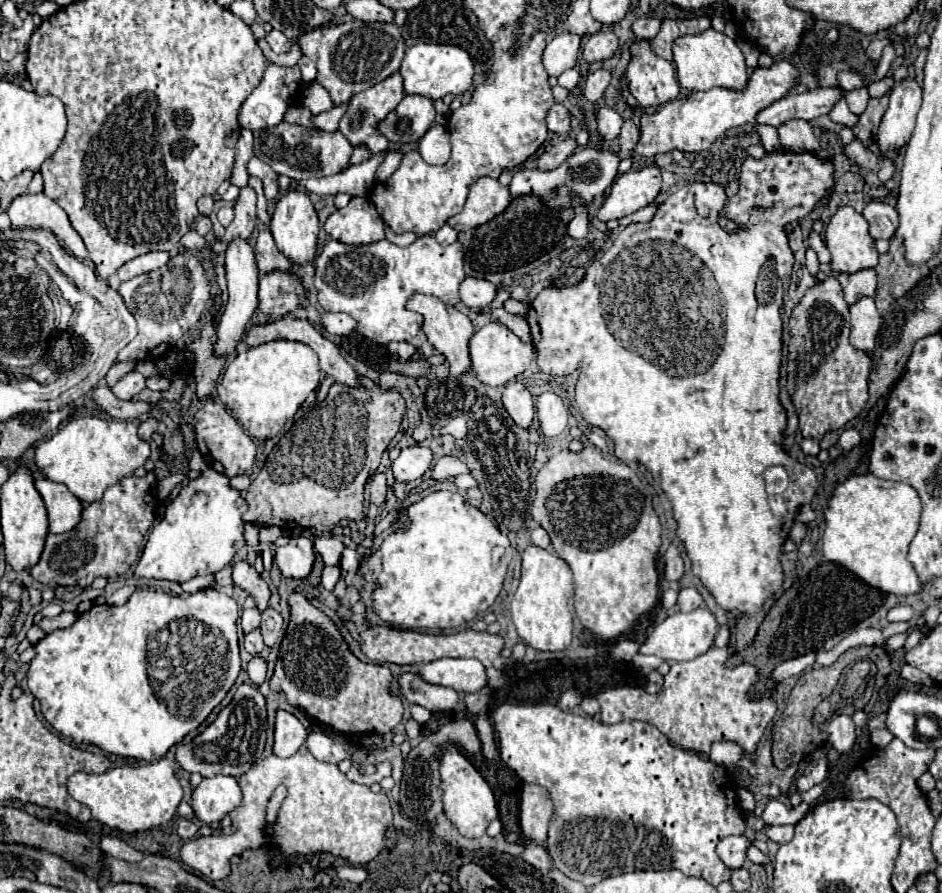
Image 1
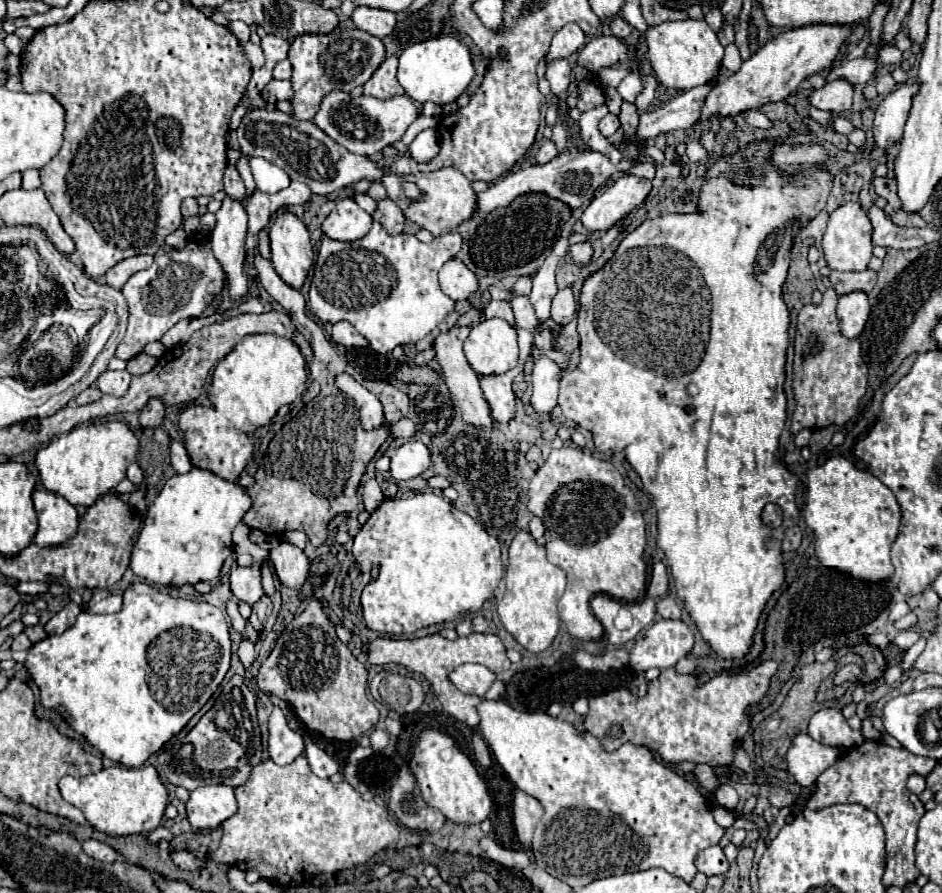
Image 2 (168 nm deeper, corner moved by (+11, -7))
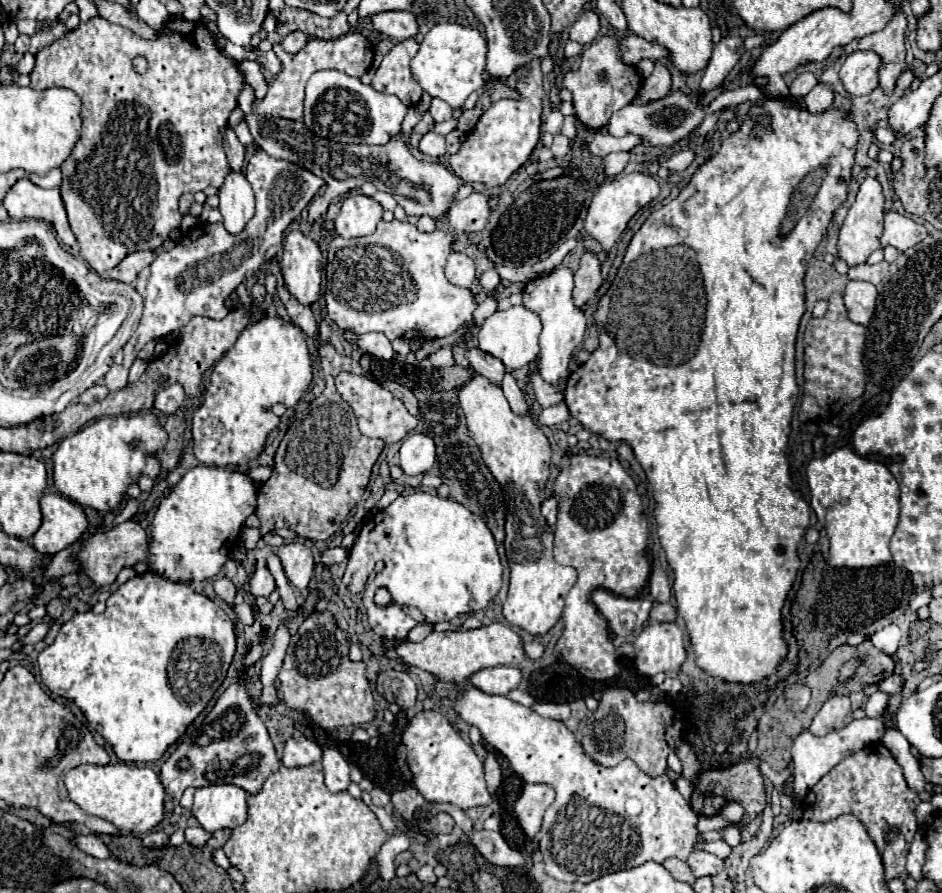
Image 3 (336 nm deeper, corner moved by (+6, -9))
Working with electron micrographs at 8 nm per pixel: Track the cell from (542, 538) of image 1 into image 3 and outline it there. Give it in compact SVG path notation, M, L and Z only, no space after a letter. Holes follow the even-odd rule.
M548 498L542 504L542 516L548 520L548 526L556 524L556 512L558 512L558 502L556 498Z

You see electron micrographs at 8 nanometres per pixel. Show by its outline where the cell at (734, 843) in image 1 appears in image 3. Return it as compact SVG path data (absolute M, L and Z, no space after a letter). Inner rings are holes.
M692 852L688 858L688 866L692 868L694 876L716 876L724 870L724 860L710 852Z

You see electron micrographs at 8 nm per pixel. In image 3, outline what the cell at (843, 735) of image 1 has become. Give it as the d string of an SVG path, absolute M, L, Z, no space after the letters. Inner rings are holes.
M832 696L824 702L810 724L814 736L826 736L832 730L840 730L852 722L852 708L848 696Z

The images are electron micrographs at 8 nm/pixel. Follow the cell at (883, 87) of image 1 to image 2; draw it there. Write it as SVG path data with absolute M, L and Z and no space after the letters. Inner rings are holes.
M891 74L877 78L877 92L879 92L881 96L887 96L895 86L897 86L897 82L893 80L893 76L891 76Z

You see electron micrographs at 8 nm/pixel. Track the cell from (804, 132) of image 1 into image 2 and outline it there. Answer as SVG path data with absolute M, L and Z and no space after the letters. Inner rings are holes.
M747 110L747 112L743 112L741 114L743 118L745 118L745 122L747 124L751 124L751 126L757 126L757 128L763 128L763 130L767 130L767 128L771 128L771 120L763 114L763 112L759 112L759 110Z

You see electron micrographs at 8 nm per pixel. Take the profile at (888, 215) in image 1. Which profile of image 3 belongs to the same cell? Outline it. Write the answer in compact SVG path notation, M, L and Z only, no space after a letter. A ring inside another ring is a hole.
M898 212L884 214L884 234L880 238L882 246L894 246L898 252L906 252L908 248L922 242L926 236L926 228L912 218Z

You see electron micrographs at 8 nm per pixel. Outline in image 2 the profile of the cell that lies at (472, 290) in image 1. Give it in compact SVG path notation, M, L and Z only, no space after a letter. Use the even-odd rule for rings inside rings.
M451 258L439 270L441 290L453 300L467 300L473 292L477 292L477 276L457 258Z

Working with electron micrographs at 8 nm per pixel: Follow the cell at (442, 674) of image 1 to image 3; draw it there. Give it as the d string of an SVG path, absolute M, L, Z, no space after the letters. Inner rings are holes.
M494 666L482 668L470 676L470 686L480 688L488 694L508 694L512 688L520 684L520 670L512 666Z

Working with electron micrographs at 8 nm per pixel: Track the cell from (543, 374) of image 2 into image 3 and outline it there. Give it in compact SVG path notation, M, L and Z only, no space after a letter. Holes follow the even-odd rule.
M556 268L552 274L540 276L532 282L526 284L524 288L524 306L542 320L542 332L540 332L540 376L544 382L552 384L556 390L564 390L566 378L570 376L568 364L570 356L576 348L580 348L580 342L584 340L584 328L586 328L586 318L582 310L578 310L572 304L572 270L568 268Z

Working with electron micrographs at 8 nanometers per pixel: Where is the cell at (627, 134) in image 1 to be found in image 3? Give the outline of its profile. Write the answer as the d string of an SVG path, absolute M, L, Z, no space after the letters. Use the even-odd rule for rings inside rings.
M656 64L654 72L644 80L638 96L632 100L632 104L646 104L652 100L660 100L670 92L670 72L664 64Z

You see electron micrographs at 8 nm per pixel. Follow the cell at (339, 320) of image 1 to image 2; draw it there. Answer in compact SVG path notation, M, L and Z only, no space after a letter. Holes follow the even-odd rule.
M335 322L331 330L331 340L347 348L367 348L369 346L367 338L359 334L349 322Z

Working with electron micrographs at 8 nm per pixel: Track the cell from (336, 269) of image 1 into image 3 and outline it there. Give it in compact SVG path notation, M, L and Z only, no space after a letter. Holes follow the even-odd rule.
M378 222L378 228L370 236L344 240L334 236L328 246L326 264L326 314L338 328L352 328L354 332L380 332L390 342L396 338L404 340L432 340L454 334L462 324L472 326L472 312L476 308L474 296L466 288L450 284L444 276L444 266L448 254L454 246L454 234L434 230L432 234L422 234L410 222Z

